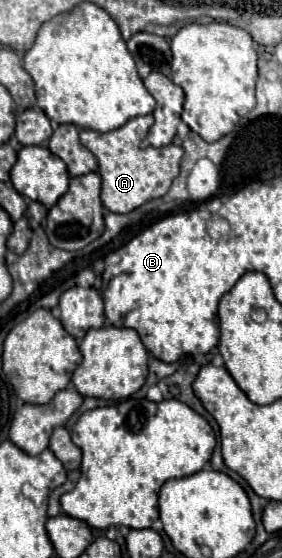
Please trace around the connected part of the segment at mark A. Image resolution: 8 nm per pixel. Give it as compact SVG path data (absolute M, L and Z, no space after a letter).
M137 116L129 120L125 126L113 130L113 132L95 132L95 130L79 130L81 144L91 150L99 162L99 174L101 174L101 200L103 206L117 214L133 212L135 208L143 206L145 202L163 196L173 178L179 174L179 162L181 162L181 146L169 144L163 148L141 148L141 140L147 136L147 130L153 124L153 116Z

